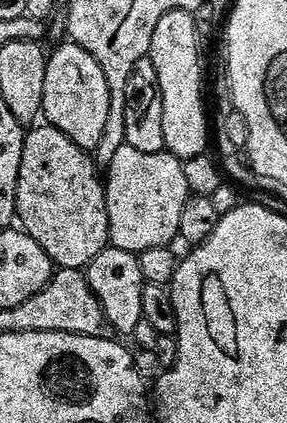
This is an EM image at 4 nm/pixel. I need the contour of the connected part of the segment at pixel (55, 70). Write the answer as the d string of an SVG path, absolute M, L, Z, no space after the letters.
M65 42L46 58L44 70L44 98L41 115L45 123L68 136L80 148L97 149L100 134L104 134L104 122L108 122L108 82L100 62L88 54L79 44Z

